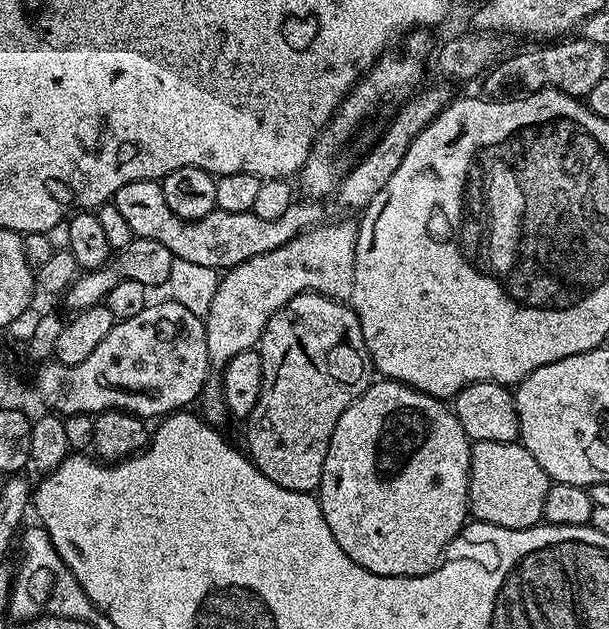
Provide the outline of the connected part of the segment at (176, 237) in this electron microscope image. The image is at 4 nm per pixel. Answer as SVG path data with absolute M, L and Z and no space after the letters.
M155 180L143 182L127 182L127 186L119 186L112 198L115 210L123 214L123 218L131 226L136 238L151 238L170 257L191 262L195 266L207 266L218 270L228 270L239 266L239 262L247 262L247 258L255 258L255 254L267 254L267 250L279 250L291 238L308 228L316 228L326 223L325 208L320 199L304 198L290 204L279 218L264 219L252 212L232 212L222 208L214 208L207 218L184 220L179 214L171 214L167 202L163 202L163 190Z

